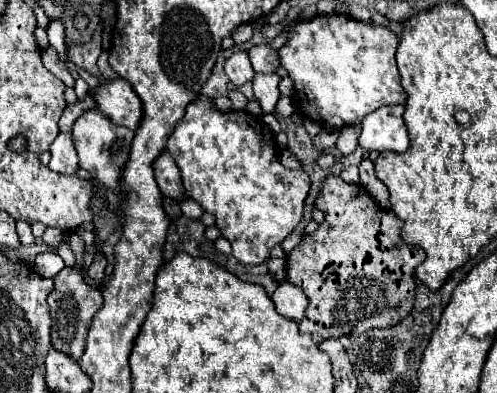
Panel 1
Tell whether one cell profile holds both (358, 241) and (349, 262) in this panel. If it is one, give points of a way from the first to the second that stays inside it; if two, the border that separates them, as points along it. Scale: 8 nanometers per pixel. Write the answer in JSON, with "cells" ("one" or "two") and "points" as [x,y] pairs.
{"cells":"one","points":[[349,244]]}

